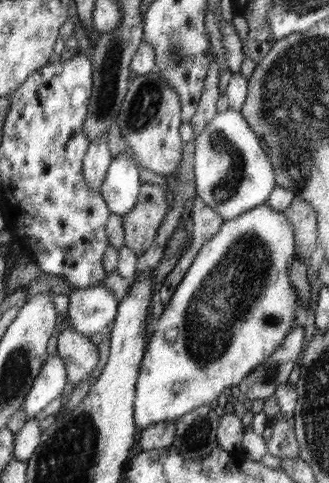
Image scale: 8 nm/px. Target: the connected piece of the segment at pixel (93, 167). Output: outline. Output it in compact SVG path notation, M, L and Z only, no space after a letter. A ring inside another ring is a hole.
M107 133L102 138L89 143L83 159L83 173L88 187L92 187L92 191L99 191L112 159Z

